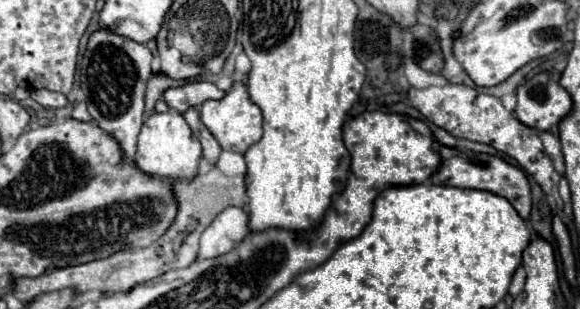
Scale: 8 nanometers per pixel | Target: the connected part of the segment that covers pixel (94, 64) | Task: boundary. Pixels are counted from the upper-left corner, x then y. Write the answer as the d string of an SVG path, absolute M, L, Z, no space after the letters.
M103 29L91 35L81 61L81 89L87 97L91 117L103 131L117 139L125 163L131 163L137 151L137 135L143 125L145 89L151 75L151 51L147 49L147 45L135 43L127 37L119 37Z

